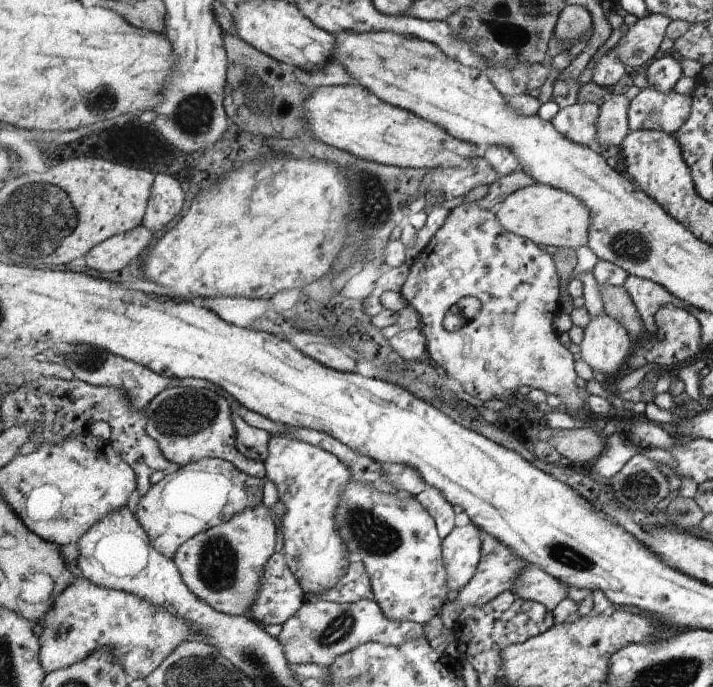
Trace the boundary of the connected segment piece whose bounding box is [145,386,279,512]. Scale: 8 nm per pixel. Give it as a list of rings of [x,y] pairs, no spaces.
[[[170,387],[158,394],[145,408],[146,433],[157,442],[165,458],[181,467],[207,457],[219,457],[231,461],[239,470],[265,482],[263,504],[274,512],[279,503],[276,486],[267,479],[266,464],[254,462],[237,450],[237,432],[233,424],[230,402],[214,390],[195,387]]]

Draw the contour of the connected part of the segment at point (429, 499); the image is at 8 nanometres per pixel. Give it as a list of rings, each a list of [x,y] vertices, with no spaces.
[[[428,486],[423,492],[417,496],[417,500],[426,506],[431,516],[435,517],[438,531],[441,533],[442,538],[447,538],[455,526],[455,513],[457,508],[447,500],[445,494],[437,488]]]

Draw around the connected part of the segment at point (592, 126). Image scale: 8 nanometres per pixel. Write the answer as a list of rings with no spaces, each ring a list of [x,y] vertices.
[[[587,102],[575,103],[565,108],[559,108],[551,119],[555,128],[574,140],[577,144],[594,147],[597,140],[597,126],[601,116],[602,104]]]

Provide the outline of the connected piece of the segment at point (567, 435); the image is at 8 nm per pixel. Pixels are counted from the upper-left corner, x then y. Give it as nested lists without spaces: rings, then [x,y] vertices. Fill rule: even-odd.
[[[585,426],[580,429],[562,429],[552,443],[557,451],[571,461],[591,465],[599,458],[607,437],[603,440],[602,434],[597,434],[593,428]]]

